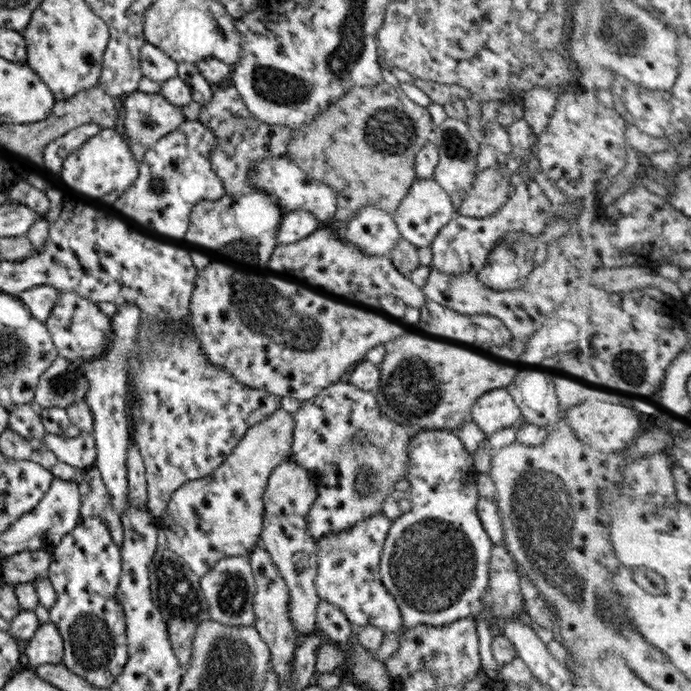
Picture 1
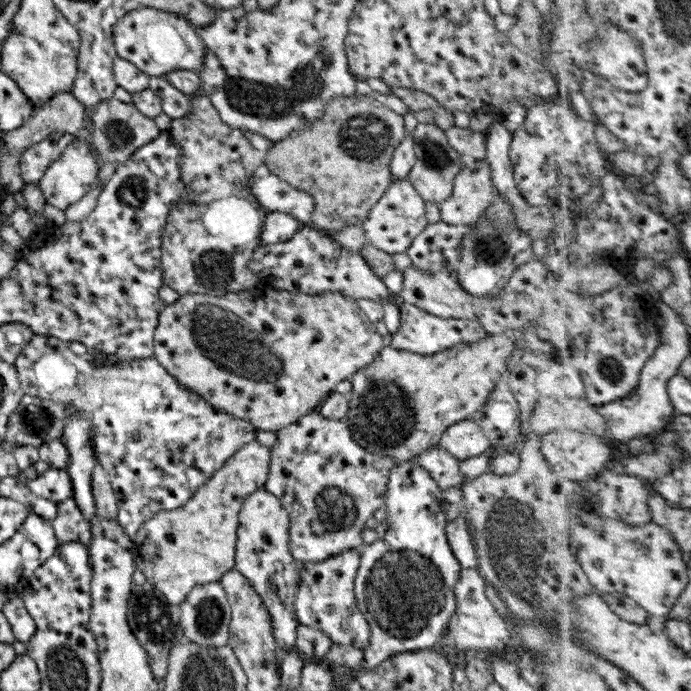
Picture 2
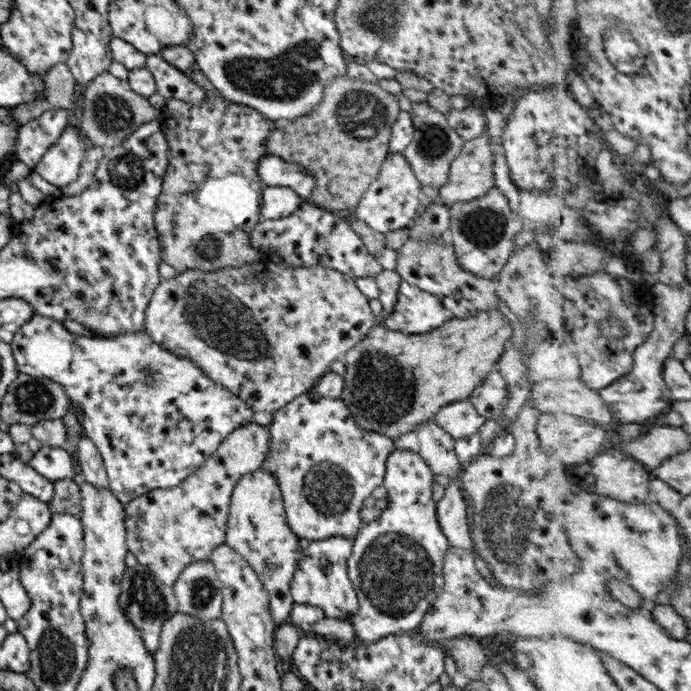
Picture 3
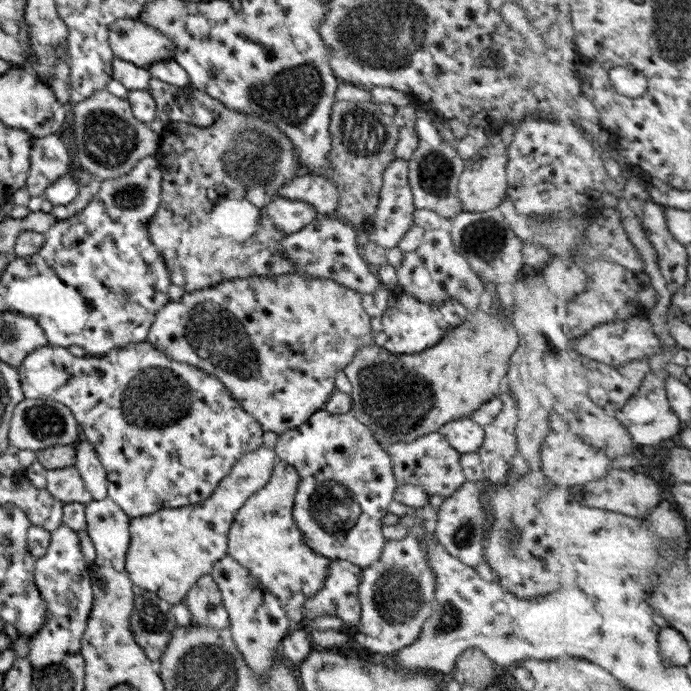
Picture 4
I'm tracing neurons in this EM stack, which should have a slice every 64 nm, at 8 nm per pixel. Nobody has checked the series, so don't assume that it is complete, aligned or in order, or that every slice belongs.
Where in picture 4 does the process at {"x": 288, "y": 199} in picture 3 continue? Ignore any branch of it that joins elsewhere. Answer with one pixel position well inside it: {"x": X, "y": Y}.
{"x": 289, "y": 216}

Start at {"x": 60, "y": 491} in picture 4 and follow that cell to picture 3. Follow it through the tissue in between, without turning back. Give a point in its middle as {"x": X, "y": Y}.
{"x": 53, "y": 463}

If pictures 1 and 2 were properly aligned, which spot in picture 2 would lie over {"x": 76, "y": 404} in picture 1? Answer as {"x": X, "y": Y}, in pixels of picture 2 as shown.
{"x": 46, "y": 440}

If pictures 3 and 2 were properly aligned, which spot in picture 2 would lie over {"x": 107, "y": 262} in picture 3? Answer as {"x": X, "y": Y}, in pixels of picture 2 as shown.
{"x": 112, "y": 284}

